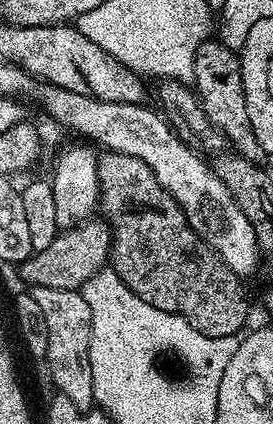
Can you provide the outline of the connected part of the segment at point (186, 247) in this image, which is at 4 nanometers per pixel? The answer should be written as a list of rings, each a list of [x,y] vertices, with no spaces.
[[[117,151],[100,154],[99,207],[102,218],[111,228],[110,270],[115,271],[117,277],[121,277],[121,281],[125,281],[125,285],[129,285],[129,289],[141,297],[141,301],[153,305],[153,309],[180,315],[189,321],[189,325],[193,325],[193,329],[197,329],[197,333],[205,333],[209,337],[238,336],[248,326],[244,280],[235,275],[233,269],[225,265],[225,261],[221,261],[219,254],[210,245],[197,237],[181,205],[177,205],[161,181],[153,177],[153,169],[149,169],[145,161]]]

